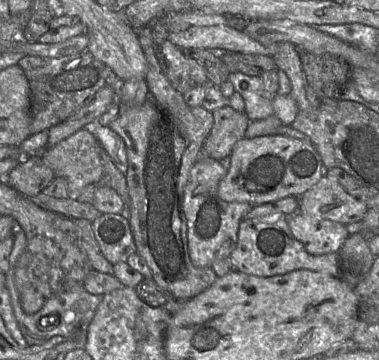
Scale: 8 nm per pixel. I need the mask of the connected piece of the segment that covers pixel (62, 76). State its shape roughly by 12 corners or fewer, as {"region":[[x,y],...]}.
{"region":[[87,51],[18,62],[30,135],[65,121],[110,82]]}

